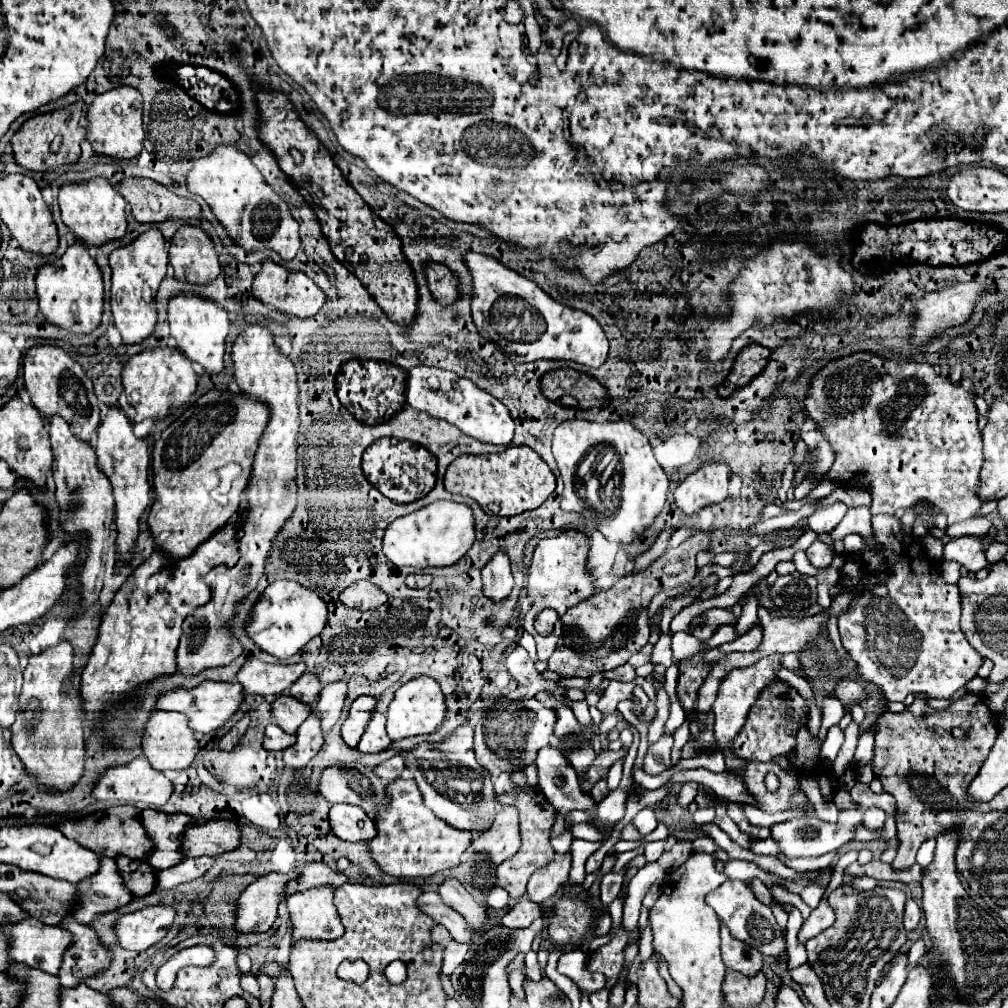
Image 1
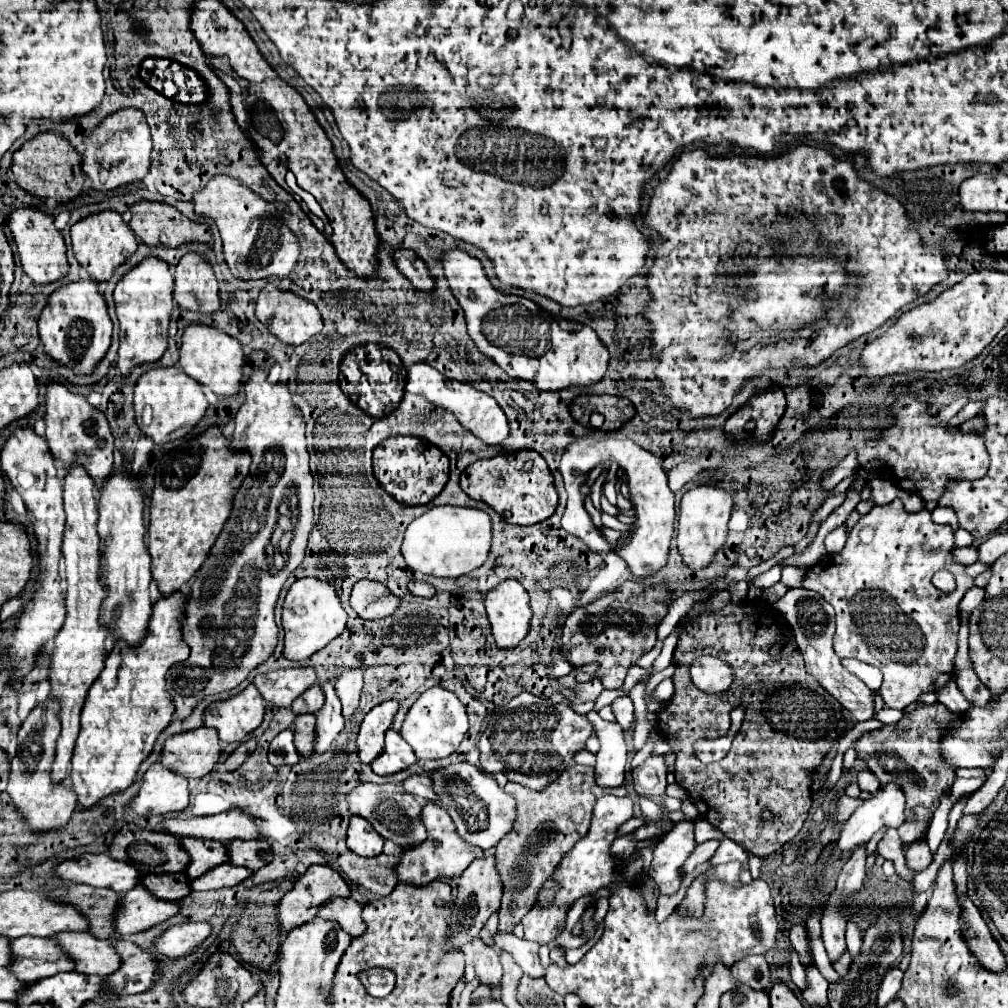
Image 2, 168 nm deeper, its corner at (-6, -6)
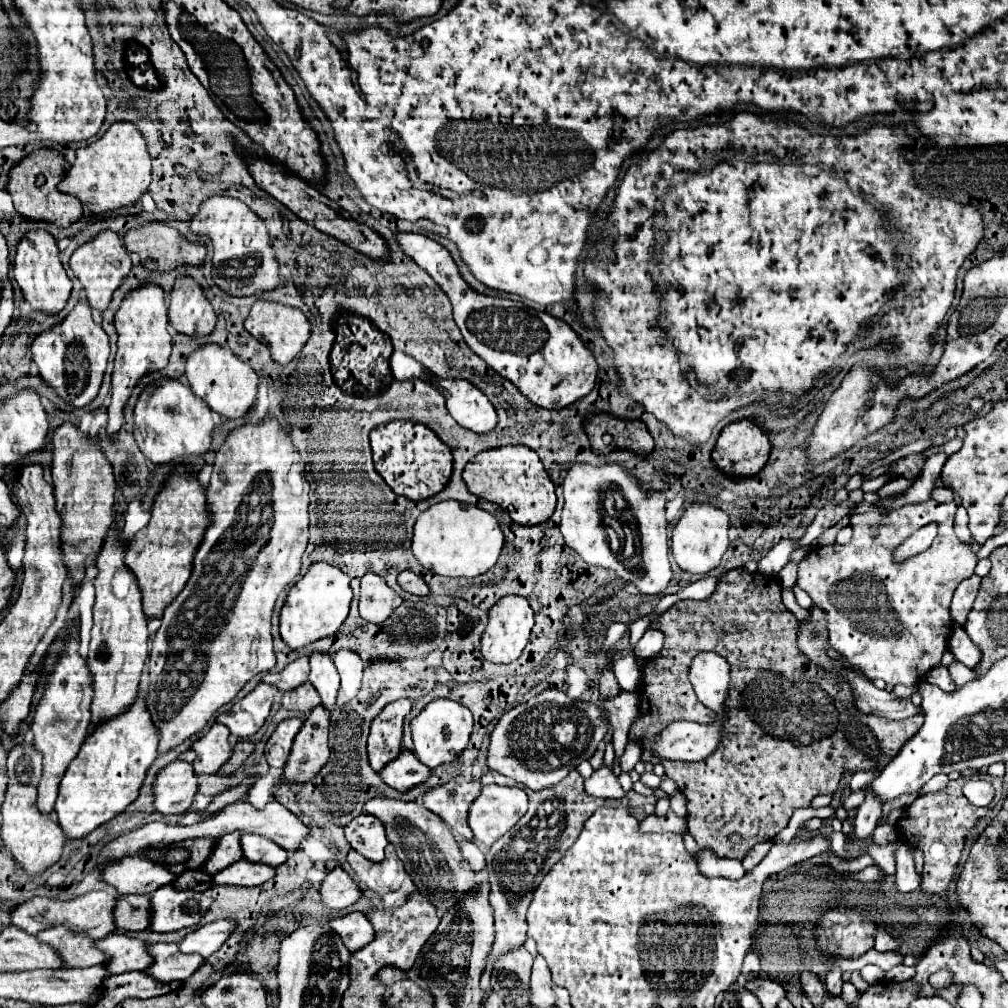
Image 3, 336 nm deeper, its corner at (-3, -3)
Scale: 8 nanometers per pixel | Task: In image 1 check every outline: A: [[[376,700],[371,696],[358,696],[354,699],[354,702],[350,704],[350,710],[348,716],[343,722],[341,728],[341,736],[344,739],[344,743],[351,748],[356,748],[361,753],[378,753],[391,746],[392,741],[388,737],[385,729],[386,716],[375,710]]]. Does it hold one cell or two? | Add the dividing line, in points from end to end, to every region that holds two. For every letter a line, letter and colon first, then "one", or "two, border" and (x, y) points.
A: two, border (375, 711), (370, 715), (366, 727), (357, 742), (357, 746)

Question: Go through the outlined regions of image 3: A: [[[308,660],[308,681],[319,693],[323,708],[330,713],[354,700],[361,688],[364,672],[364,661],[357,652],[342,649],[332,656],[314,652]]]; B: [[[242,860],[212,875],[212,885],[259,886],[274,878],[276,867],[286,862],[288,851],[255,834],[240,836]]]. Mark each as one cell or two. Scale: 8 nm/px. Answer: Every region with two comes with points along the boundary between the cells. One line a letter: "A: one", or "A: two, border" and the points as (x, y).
A: two, border (331, 656), (339, 676), (339, 686), (335, 699), (336, 706)
B: two, border (242, 859), (263, 863), (275, 869)

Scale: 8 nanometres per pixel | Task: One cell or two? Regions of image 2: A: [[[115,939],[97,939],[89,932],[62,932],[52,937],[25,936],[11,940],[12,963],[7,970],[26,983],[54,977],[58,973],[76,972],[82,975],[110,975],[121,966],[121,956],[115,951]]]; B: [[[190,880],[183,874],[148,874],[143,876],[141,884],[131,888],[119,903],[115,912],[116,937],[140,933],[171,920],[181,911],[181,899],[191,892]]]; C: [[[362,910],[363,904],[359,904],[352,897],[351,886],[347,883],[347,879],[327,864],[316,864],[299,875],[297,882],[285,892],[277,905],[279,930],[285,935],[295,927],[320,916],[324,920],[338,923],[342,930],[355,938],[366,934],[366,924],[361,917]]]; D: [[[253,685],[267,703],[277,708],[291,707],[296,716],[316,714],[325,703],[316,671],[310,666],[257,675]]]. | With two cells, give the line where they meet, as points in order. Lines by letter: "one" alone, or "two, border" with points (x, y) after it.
A: two, border (50, 938), (53, 938), (71, 958), (75, 971)
B: two, border (140, 885), (160, 898), (178, 900), (180, 902)
C: two, border (351, 897), (332, 898), (317, 909), (317, 915)
D: two, border (317, 683), (309, 686), (291, 706)

